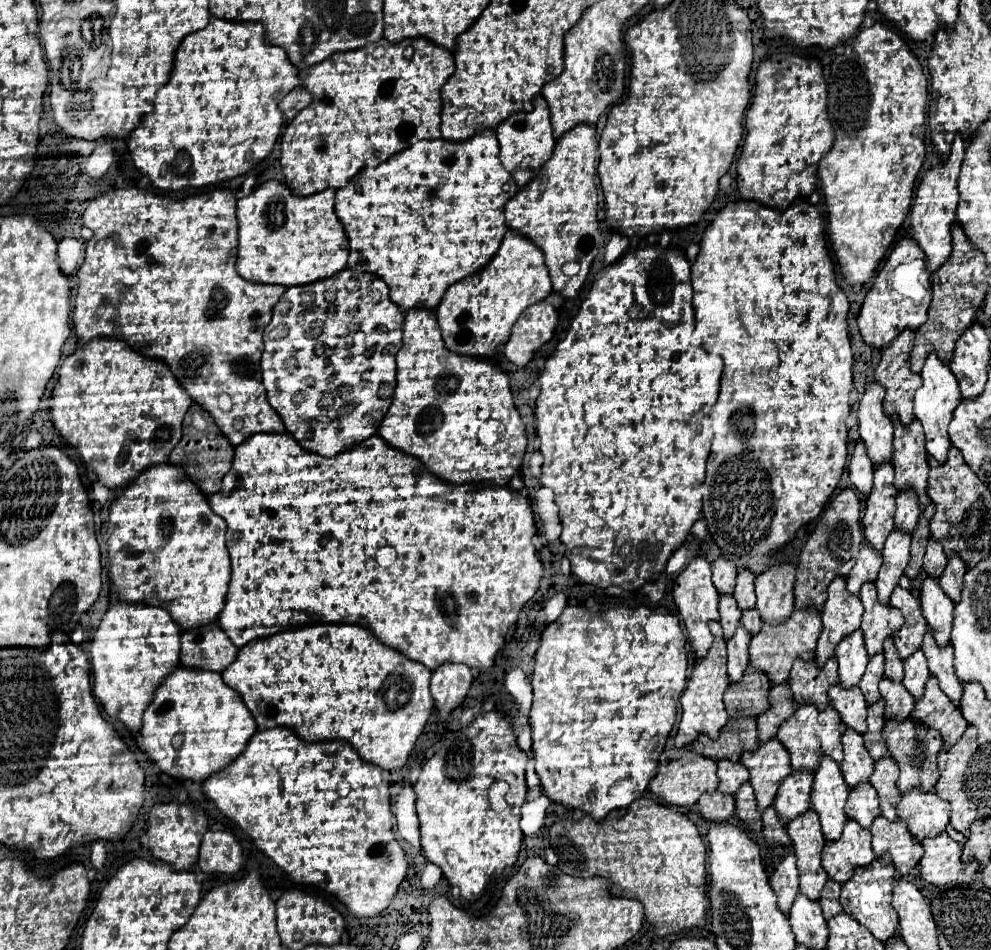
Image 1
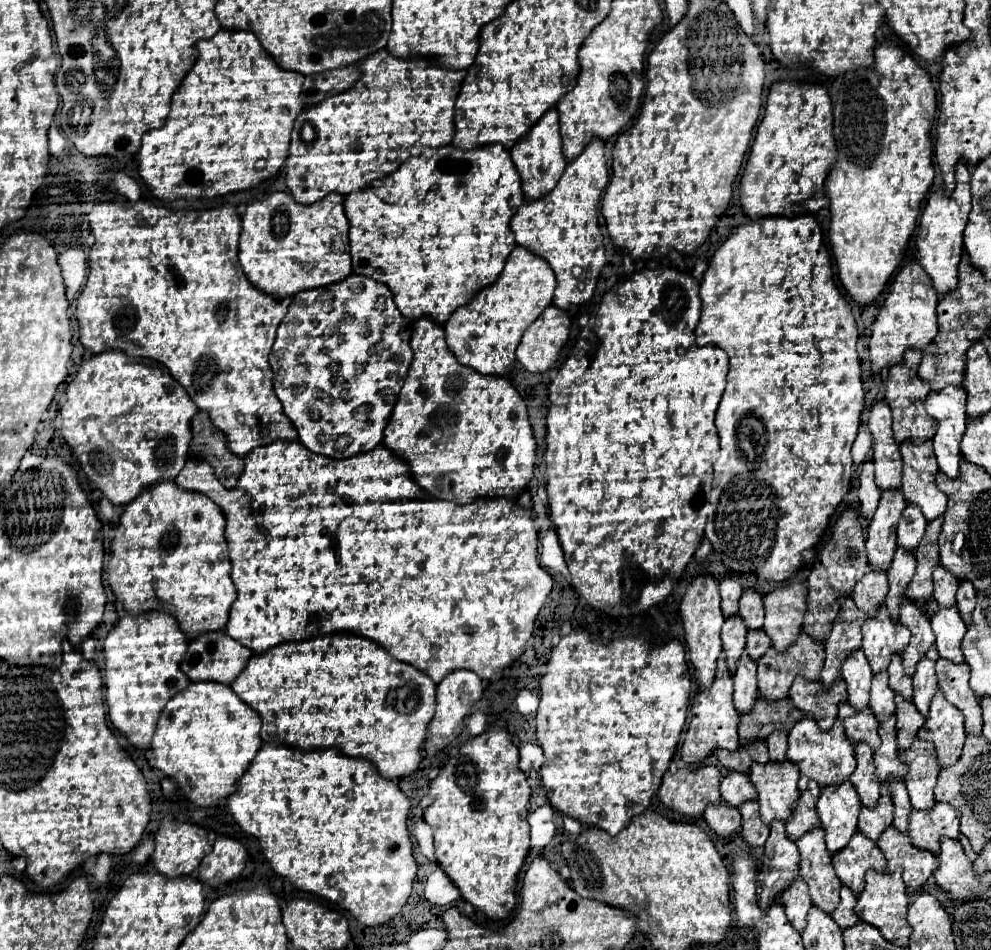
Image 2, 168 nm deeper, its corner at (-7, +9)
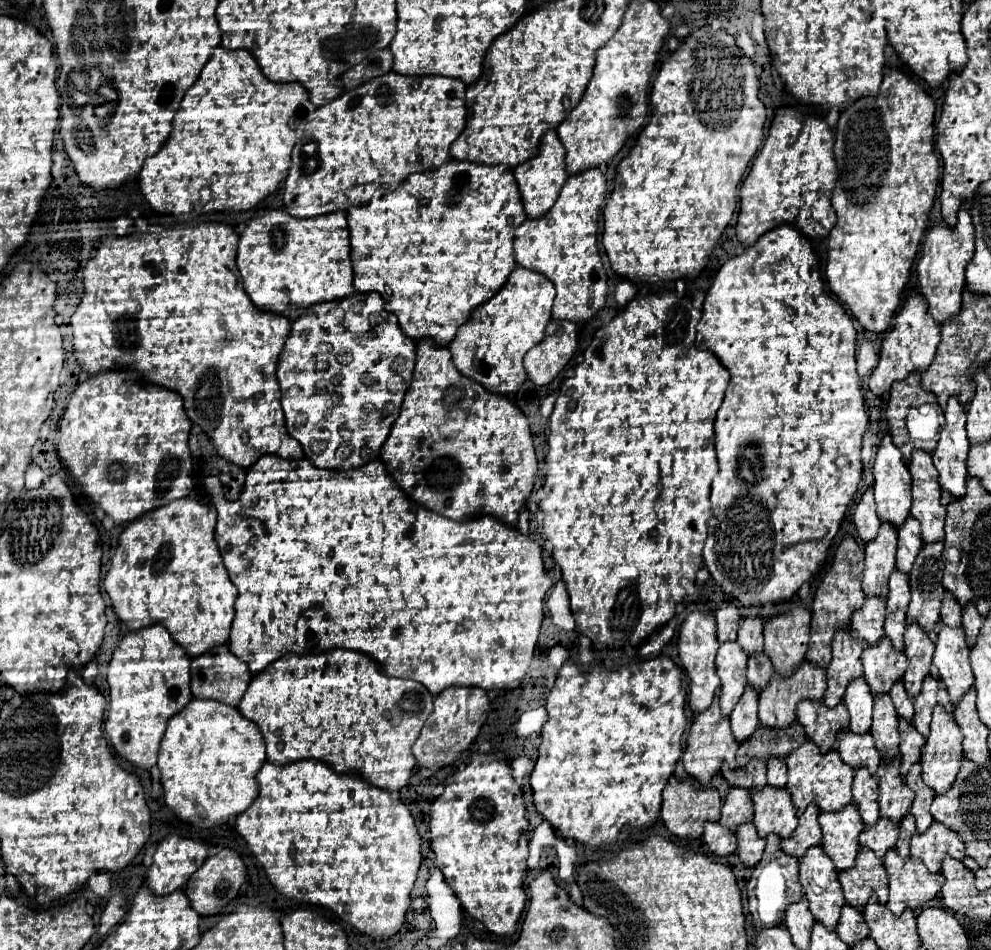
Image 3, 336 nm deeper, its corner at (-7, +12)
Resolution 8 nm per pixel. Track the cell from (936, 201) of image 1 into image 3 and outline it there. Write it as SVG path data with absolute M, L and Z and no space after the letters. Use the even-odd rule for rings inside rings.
M966 207L960 209L956 227L936 225L928 231L916 271L918 271L920 291L926 297L930 315L936 319L938 325L946 323L948 319L952 319L960 313L962 291L966 285L964 273L968 267L968 259L972 259L972 255L974 255L974 227L972 227L972 219L970 219L970 213Z

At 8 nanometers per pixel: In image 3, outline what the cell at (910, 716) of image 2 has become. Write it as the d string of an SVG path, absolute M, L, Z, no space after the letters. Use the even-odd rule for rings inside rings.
M900 719L900 727L898 727L898 731L900 731L900 755L902 755L902 767L900 767L900 771L902 771L902 777L906 777L908 775L908 771L910 771L910 767L914 765L914 763L920 763L920 757L922 757L922 747L924 747L924 737L916 731L916 727L914 725L910 725L908 721L904 721L904 719Z

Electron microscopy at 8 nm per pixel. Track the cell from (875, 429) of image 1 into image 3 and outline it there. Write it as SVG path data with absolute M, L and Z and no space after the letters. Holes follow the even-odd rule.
M890 435L882 439L874 461L874 497L878 517L894 527L902 527L912 505L910 473Z

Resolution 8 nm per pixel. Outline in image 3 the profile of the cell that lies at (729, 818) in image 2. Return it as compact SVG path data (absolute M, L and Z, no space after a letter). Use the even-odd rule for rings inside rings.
M706 823L702 837L712 855L726 857L736 851L736 835L728 829L720 827L718 823Z

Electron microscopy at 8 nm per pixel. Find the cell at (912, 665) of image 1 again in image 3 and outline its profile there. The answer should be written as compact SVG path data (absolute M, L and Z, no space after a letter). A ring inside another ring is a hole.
M928 677L924 683L922 683L922 691L920 695L916 697L914 701L914 709L916 709L916 715L914 715L914 727L918 729L918 733L922 737L928 737L928 731L930 731L930 721L932 721L932 709L936 707L936 693L938 693L938 681Z

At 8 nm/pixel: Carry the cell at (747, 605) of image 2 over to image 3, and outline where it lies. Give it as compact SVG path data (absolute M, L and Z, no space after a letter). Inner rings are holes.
M742 619L740 629L738 629L738 645L746 655L752 653L762 653L762 619Z

